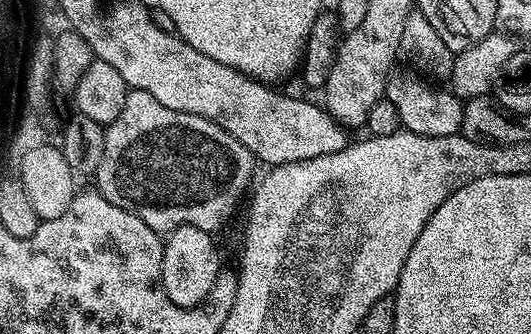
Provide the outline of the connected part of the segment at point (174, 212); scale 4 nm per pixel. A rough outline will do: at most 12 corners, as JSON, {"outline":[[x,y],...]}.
{"outline":[[131,88],[92,177],[153,232],[211,234],[256,167]]}

